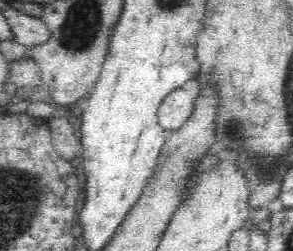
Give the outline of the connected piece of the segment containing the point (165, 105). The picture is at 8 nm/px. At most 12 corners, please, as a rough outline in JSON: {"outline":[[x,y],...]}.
{"outline":[[195,81],[165,97],[158,112],[159,126],[177,130],[193,110]]}

